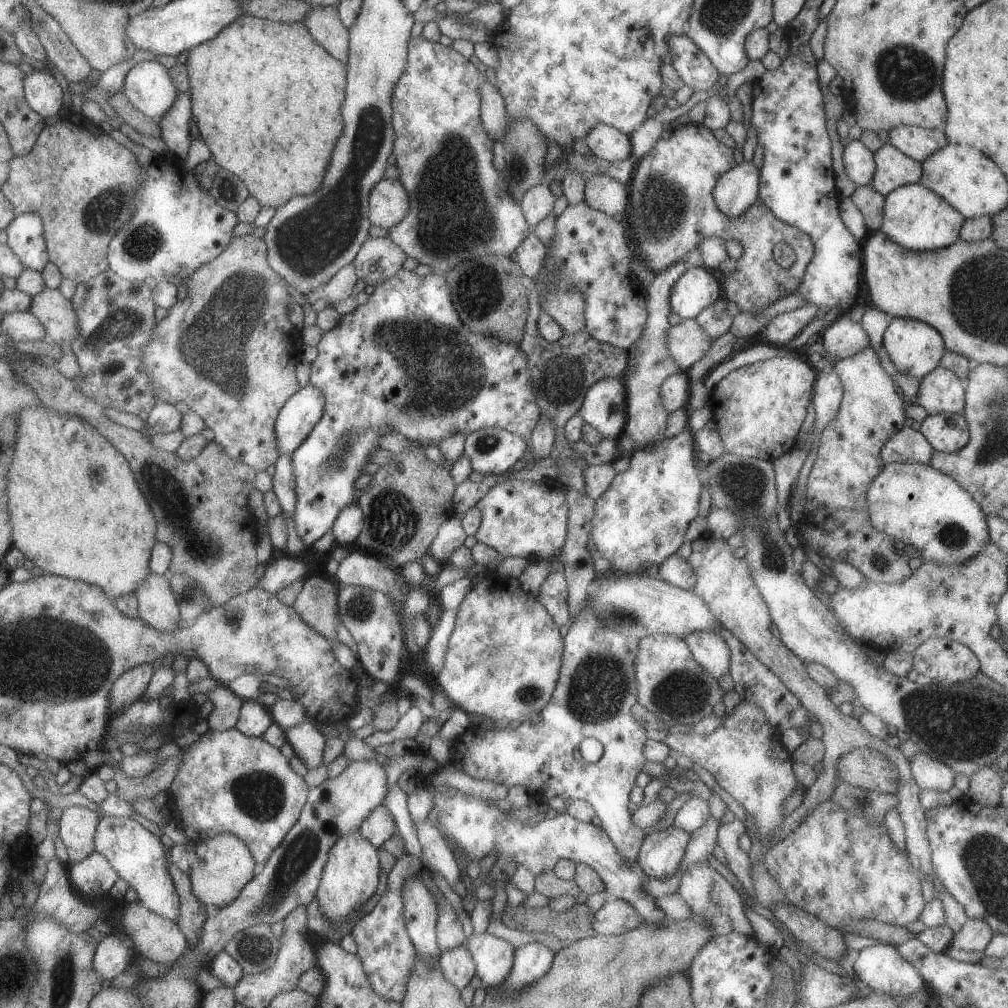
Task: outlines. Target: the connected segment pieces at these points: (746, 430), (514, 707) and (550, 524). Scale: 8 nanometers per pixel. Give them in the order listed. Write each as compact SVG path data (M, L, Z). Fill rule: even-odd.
M793 353L791 356L772 357L741 366L721 378L710 390L708 407L725 452L772 461L795 447L797 432L807 416L807 406L812 404L816 373L817 370L811 368L806 357Z
M482 578L469 586L465 598L455 609L455 622L443 658L445 662L435 680L455 708L471 716L486 716L493 721L503 718L521 723L532 714L537 714L549 702L557 686L562 652L563 640L558 626L537 600L525 594L516 582L501 586L486 584Z
M510 477L495 484L474 507L481 514L474 534L476 542L493 548L503 559L519 556L532 561L561 554L567 538L568 508L565 488L560 483L521 481Z

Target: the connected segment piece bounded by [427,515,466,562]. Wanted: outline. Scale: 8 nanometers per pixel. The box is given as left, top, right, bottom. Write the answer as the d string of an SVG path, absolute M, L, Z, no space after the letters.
M457 515L450 516L447 523L443 523L439 527L437 536L428 548L429 554L435 561L444 560L447 562L454 548L461 548L465 540L466 534L461 528L460 518Z

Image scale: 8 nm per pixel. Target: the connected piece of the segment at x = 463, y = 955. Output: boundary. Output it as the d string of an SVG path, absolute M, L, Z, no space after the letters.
M463 940L461 946L451 950L441 952L438 958L443 978L457 990L461 990L469 984L469 980L475 976L475 962L471 958L471 954L467 952L465 946L467 940Z

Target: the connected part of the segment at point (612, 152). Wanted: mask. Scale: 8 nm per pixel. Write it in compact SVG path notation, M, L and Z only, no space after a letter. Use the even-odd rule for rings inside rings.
M601 122L595 124L585 134L584 142L594 157L607 160L607 162L612 163L630 158L631 143L629 135L619 132L613 126L607 126L607 124L601 124Z

